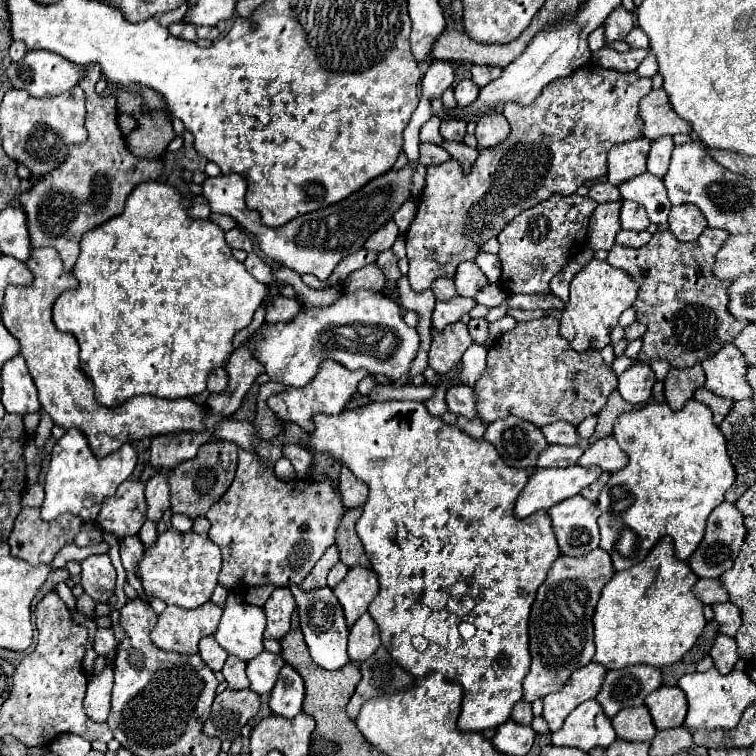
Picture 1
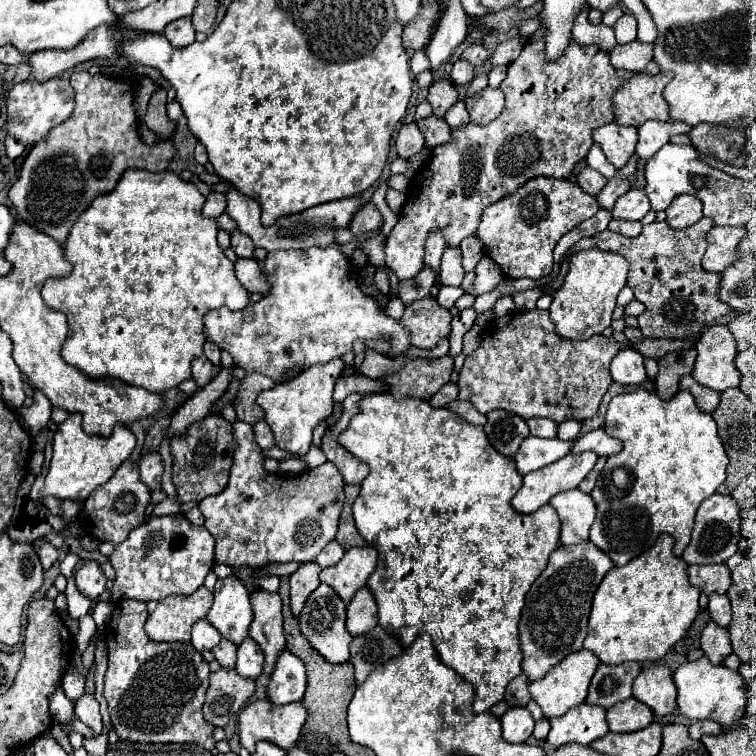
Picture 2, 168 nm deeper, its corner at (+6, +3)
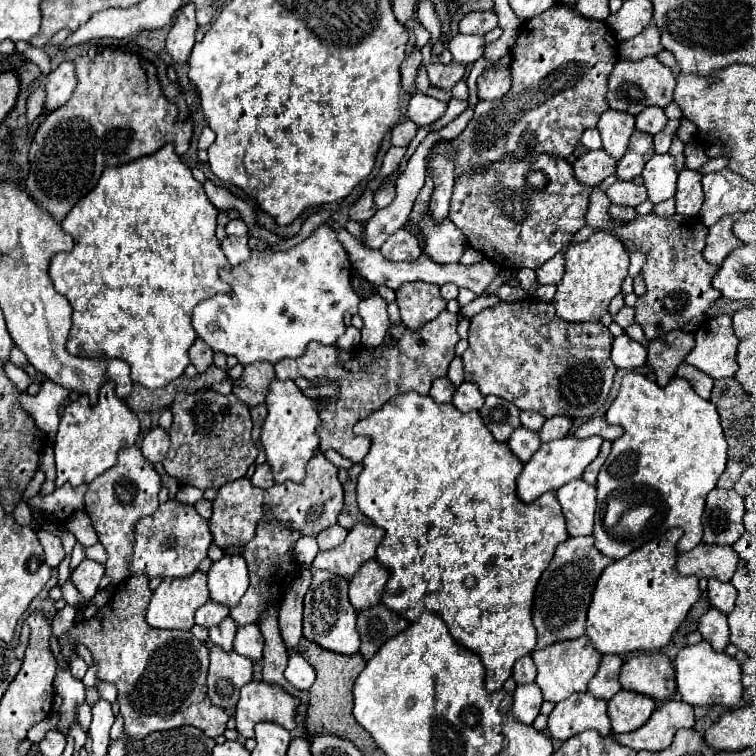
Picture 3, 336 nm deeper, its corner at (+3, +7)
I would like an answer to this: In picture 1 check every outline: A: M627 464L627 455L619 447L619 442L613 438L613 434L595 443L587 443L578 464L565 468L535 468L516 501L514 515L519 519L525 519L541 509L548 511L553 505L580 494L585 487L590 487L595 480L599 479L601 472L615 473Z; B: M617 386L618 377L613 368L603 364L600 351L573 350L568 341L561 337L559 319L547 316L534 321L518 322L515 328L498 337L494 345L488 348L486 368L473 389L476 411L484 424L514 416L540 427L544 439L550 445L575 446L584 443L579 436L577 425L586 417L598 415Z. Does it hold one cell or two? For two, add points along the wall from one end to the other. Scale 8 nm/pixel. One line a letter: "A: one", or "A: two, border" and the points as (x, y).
A: two, border (577, 464), (583, 466), (595, 465), (601, 471)
B: two, border (576, 426), (565, 420), (559, 420), (545, 424), (542, 428)

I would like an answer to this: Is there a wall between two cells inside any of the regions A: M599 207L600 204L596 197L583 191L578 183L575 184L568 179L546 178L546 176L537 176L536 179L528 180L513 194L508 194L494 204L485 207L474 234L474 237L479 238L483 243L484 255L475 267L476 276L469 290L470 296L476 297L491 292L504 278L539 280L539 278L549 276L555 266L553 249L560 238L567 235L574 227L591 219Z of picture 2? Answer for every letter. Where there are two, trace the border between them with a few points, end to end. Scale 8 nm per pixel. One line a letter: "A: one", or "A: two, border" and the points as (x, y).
A: two, border (484, 255), (488, 255), (496, 263), (505, 277)

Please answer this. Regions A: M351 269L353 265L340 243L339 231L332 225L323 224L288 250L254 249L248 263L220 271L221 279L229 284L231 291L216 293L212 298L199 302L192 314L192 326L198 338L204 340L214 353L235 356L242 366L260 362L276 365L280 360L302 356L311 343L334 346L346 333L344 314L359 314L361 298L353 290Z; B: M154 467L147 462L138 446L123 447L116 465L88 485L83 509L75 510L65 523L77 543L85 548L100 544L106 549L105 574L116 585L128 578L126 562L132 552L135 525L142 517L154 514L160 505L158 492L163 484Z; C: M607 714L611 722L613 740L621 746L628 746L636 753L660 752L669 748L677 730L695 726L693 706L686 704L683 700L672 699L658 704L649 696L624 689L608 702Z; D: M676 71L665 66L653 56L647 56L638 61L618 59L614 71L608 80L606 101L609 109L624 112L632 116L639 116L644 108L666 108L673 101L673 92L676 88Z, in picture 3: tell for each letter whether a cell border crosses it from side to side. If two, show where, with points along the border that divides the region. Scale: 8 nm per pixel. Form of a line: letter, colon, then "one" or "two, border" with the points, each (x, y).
A: one
B: two, border (83, 508), (92, 526), (99, 543)
C: two, border (658, 704), (642, 725), (631, 731), (612, 734)
D: one

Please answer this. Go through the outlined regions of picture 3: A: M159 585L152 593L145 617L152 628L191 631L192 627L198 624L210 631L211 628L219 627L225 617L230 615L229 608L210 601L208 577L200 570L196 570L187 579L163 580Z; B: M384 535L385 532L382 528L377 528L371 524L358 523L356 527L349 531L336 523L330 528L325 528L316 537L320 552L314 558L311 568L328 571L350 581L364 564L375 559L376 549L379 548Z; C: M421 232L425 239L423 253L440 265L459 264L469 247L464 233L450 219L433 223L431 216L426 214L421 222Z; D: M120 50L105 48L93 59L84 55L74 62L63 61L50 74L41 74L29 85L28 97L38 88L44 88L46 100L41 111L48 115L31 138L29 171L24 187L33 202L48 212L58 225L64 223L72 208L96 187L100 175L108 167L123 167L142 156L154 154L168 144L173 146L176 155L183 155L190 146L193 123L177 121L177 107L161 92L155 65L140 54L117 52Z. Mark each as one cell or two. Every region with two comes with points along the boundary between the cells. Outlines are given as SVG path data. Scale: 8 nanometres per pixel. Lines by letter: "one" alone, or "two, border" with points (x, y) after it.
A: two, border (209, 601), (204, 603), (194, 613), (195, 623)
B: two, border (349, 531), (336, 547), (320, 551)
C: one
D: two, border (73, 62), (76, 81), (73, 94), (67, 102), (48, 114)

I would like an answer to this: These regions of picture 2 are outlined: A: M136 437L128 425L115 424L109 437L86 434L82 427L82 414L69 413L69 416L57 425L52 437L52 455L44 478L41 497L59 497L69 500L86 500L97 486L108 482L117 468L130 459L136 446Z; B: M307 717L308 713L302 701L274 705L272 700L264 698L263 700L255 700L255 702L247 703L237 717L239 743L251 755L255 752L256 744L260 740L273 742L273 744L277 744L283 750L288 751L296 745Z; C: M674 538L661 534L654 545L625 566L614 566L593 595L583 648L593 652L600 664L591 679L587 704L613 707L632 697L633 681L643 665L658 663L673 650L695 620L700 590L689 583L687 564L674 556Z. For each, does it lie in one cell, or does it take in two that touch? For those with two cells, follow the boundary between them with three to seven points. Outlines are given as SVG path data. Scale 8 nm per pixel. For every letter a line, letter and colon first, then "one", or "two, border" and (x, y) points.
A: one
B: one
C: two, border (600, 663), (620, 663), (634, 660), (643, 664)

